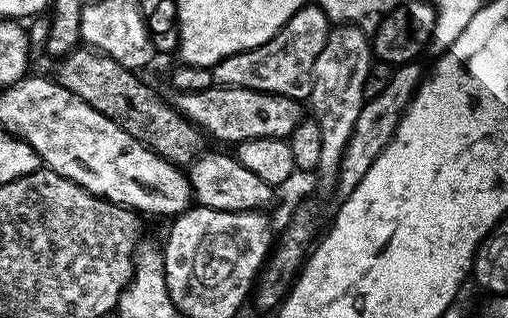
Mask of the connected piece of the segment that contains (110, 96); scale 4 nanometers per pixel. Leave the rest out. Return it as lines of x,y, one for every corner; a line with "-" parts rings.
85,45
75,47
73,51
61,56
57,63
56,81
61,87
76,93
76,97
92,105
92,109
104,113
104,117
116,121
124,133
132,133
136,141
151,147
160,158
179,165
188,165
198,158
203,146
203,132
192,121
185,119
174,108
173,102
166,100
165,103
138,76
141,74
120,65
120,61
108,57
103,51
95,51
93,47

